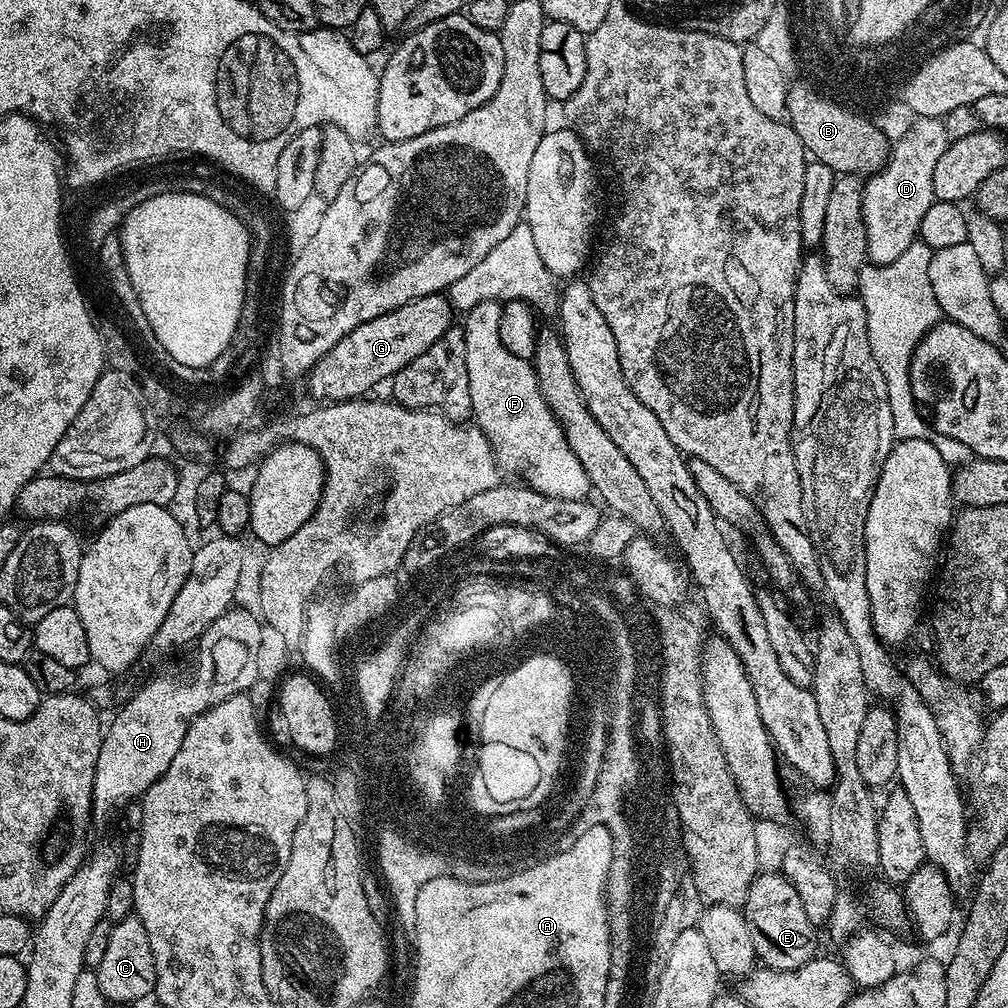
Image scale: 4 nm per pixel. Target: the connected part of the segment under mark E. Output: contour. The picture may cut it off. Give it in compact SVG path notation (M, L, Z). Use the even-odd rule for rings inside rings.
M761 871L753 880L750 890L746 894L742 905L743 916L749 926L750 936L759 963L766 968L775 968L777 972L794 972L803 964L808 964L817 955L816 932L817 929L806 918L806 910L802 910L802 898L798 898L798 890L779 871Z

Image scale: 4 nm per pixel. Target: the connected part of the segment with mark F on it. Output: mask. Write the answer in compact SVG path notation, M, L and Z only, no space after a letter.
M483 300L463 313L462 320L472 416L476 427L481 428L491 442L497 465L505 473L520 471L527 487L547 496L571 500L587 497L593 486L542 394L535 368L502 346L502 337L498 334L501 305L495 300Z

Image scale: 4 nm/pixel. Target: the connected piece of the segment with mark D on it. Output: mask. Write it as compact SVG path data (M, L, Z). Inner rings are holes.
M917 117L908 132L893 143L887 163L865 181L863 225L866 226L868 260L878 265L894 262L918 238L922 217L936 199L933 194L934 169L949 146L943 121L939 117Z

